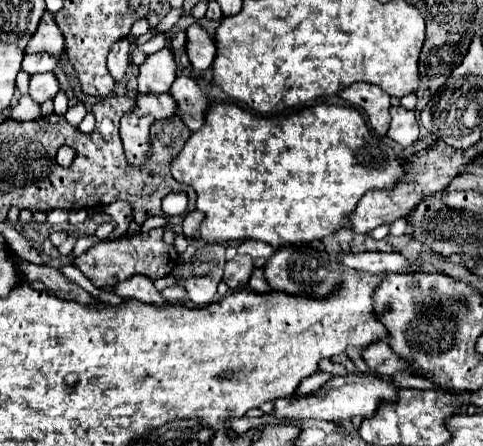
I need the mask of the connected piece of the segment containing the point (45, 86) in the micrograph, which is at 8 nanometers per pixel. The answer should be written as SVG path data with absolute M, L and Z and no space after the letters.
M36 73L30 77L30 97L34 101L44 103L46 99L52 99L58 93L60 85L54 73Z

